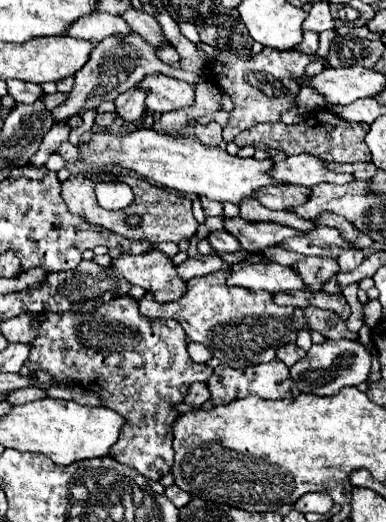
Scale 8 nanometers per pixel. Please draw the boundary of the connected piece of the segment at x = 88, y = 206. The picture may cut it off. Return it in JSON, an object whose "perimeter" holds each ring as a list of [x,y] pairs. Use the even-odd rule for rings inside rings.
{"perimeter":[[[84,174],[70,176],[66,182],[62,182],[62,200],[66,202],[72,214],[84,218],[88,224],[96,224],[110,232],[122,234],[122,210],[110,212],[100,208],[94,194],[96,182],[98,176],[84,176]]]}

